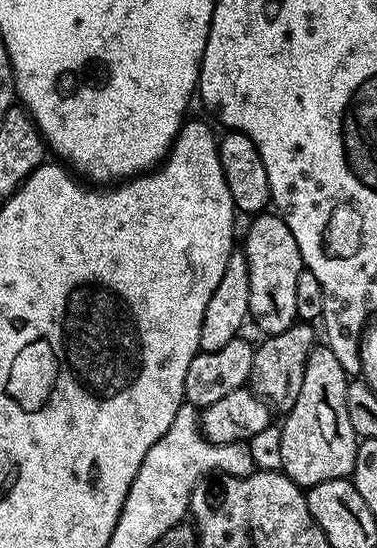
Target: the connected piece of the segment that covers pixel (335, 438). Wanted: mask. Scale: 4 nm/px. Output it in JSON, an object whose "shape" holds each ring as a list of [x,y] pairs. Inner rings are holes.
{"shape":[[[316,347],[311,350],[305,363],[305,379],[301,379],[301,395],[297,395],[297,403],[293,403],[291,410],[282,418],[283,430],[279,433],[281,471],[293,484],[310,487],[329,479],[350,478],[354,474],[357,434],[353,431],[353,423],[349,423],[349,407],[345,407],[348,384],[349,375],[341,363],[337,363],[331,349]]]}

